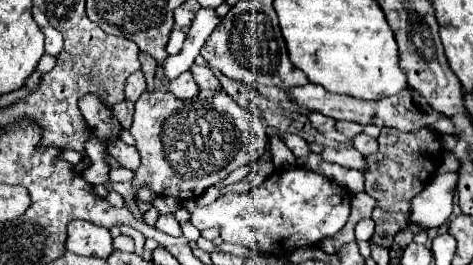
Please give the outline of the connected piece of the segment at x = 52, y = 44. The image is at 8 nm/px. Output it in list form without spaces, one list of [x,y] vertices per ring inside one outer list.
[[[46,26],[42,32],[46,36],[46,54],[58,56],[62,50],[62,34],[58,30],[54,30],[52,26]]]

